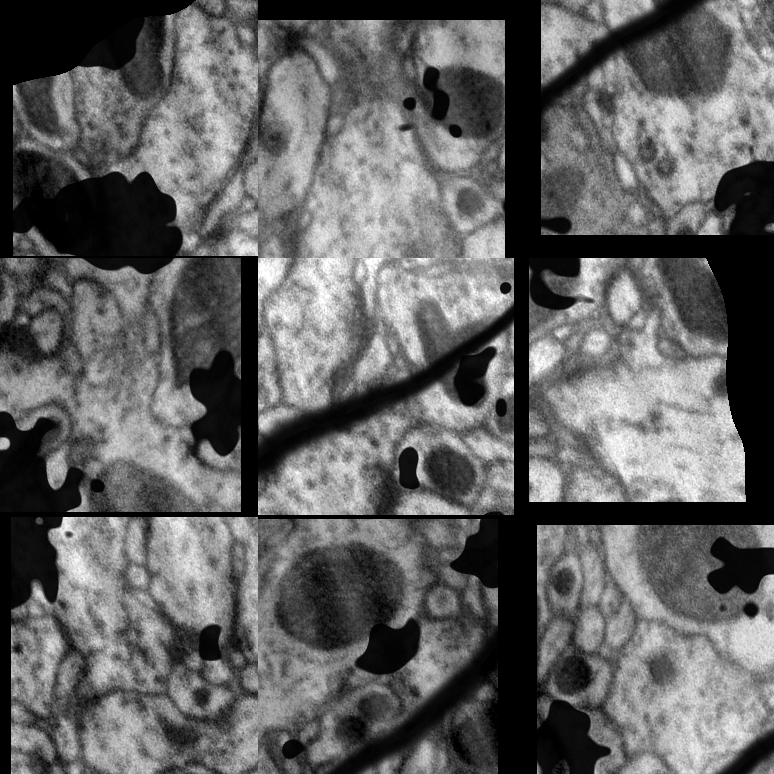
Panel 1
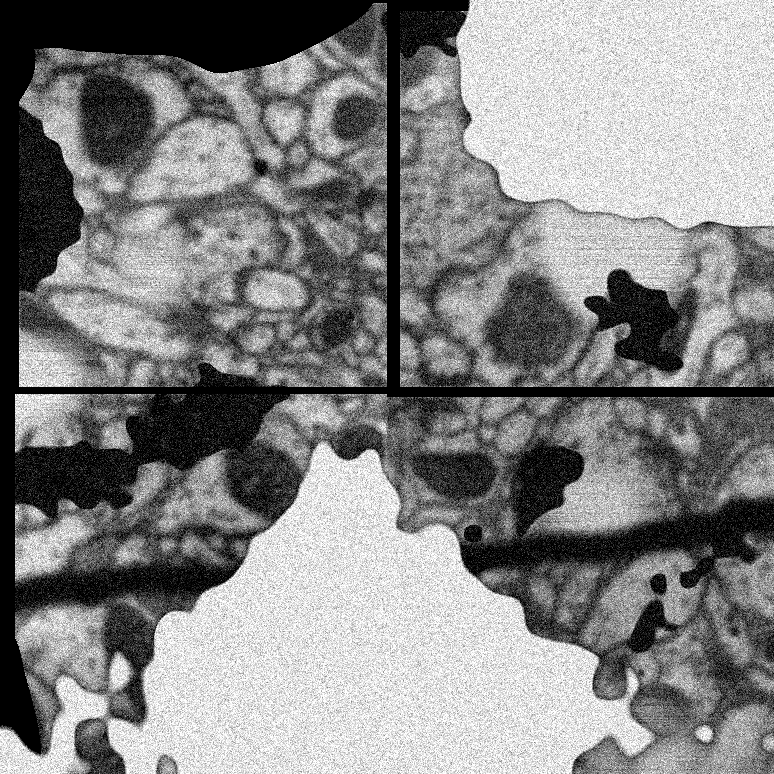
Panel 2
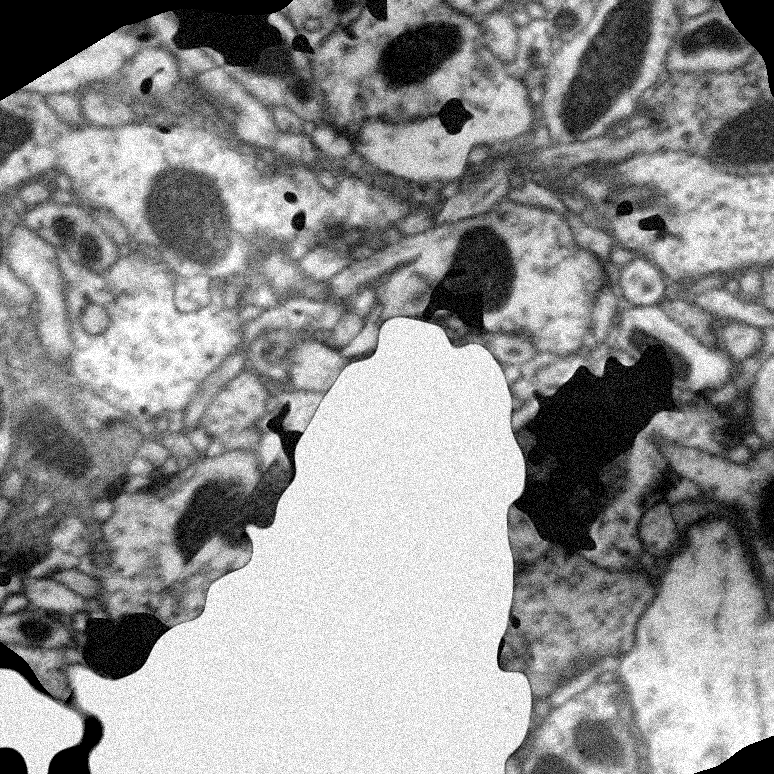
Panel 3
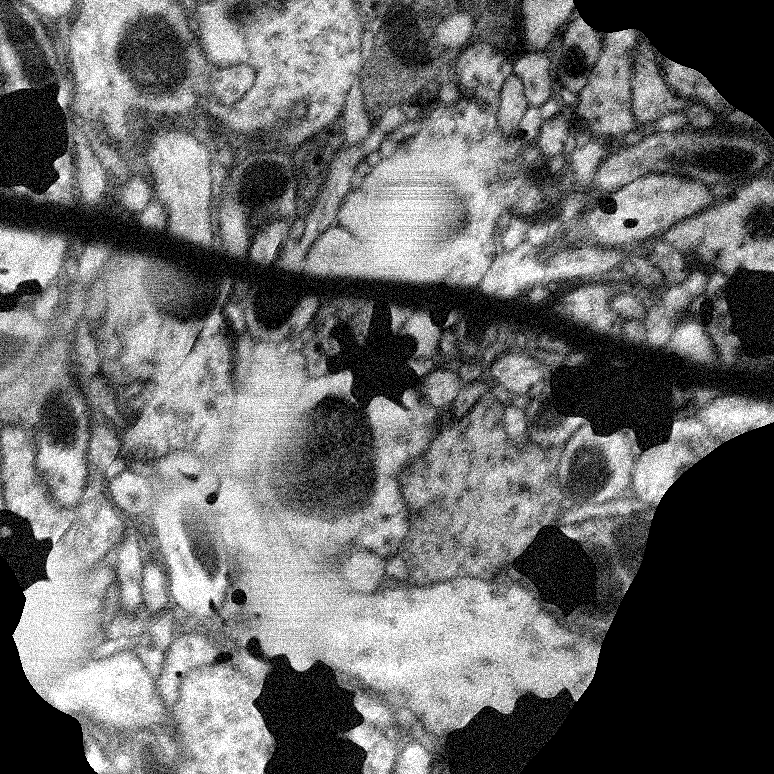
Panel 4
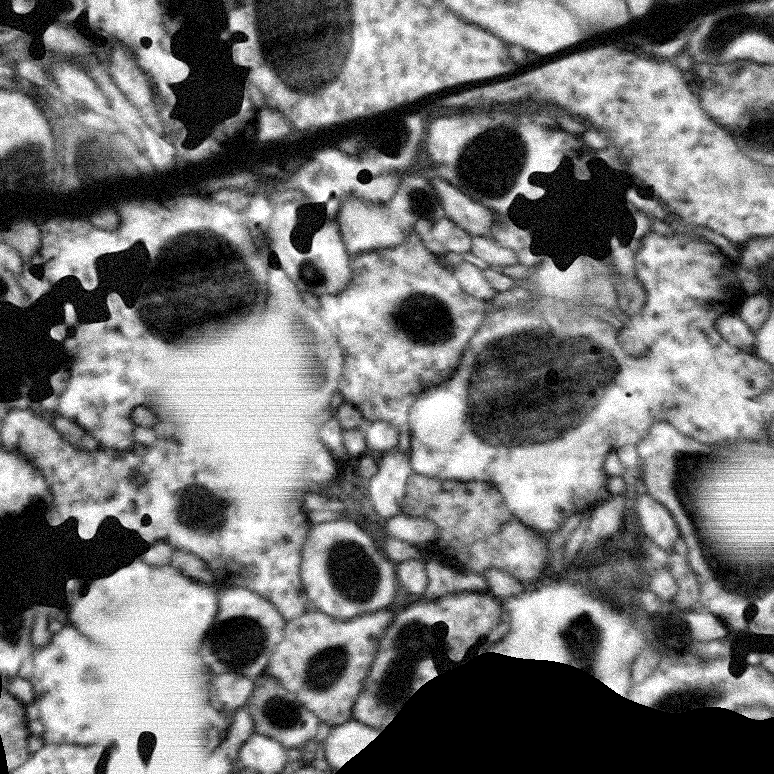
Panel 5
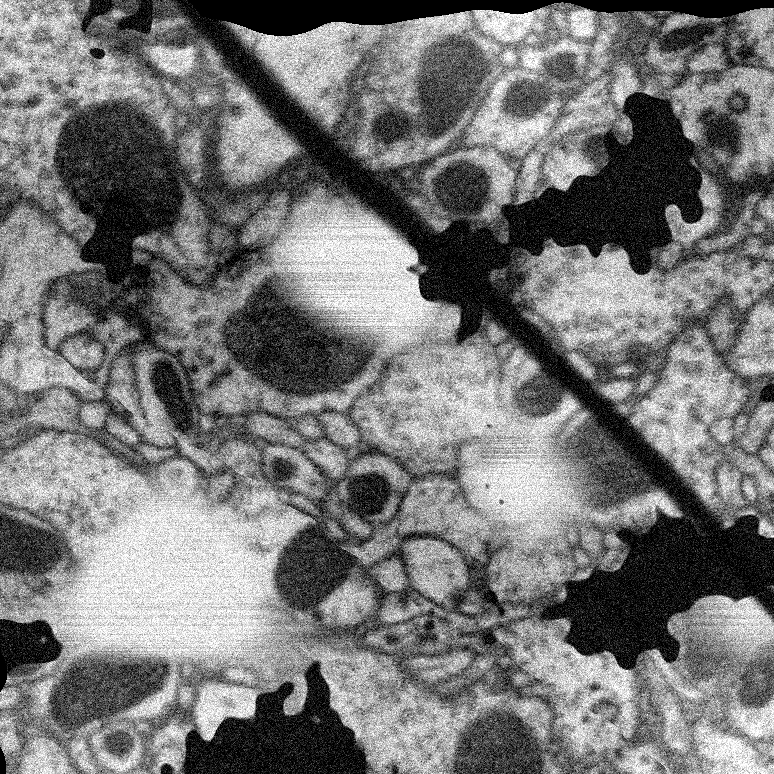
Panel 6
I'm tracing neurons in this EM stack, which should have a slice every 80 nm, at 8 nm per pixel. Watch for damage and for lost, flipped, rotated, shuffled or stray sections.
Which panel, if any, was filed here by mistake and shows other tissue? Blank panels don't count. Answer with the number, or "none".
none

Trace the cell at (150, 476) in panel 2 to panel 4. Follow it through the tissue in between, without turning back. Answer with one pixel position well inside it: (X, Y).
(514, 103)

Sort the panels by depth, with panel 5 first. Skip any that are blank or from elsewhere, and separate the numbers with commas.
5, 1, 6, 3, 4, 2

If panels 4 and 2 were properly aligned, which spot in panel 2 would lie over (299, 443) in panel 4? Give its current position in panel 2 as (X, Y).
(550, 350)

